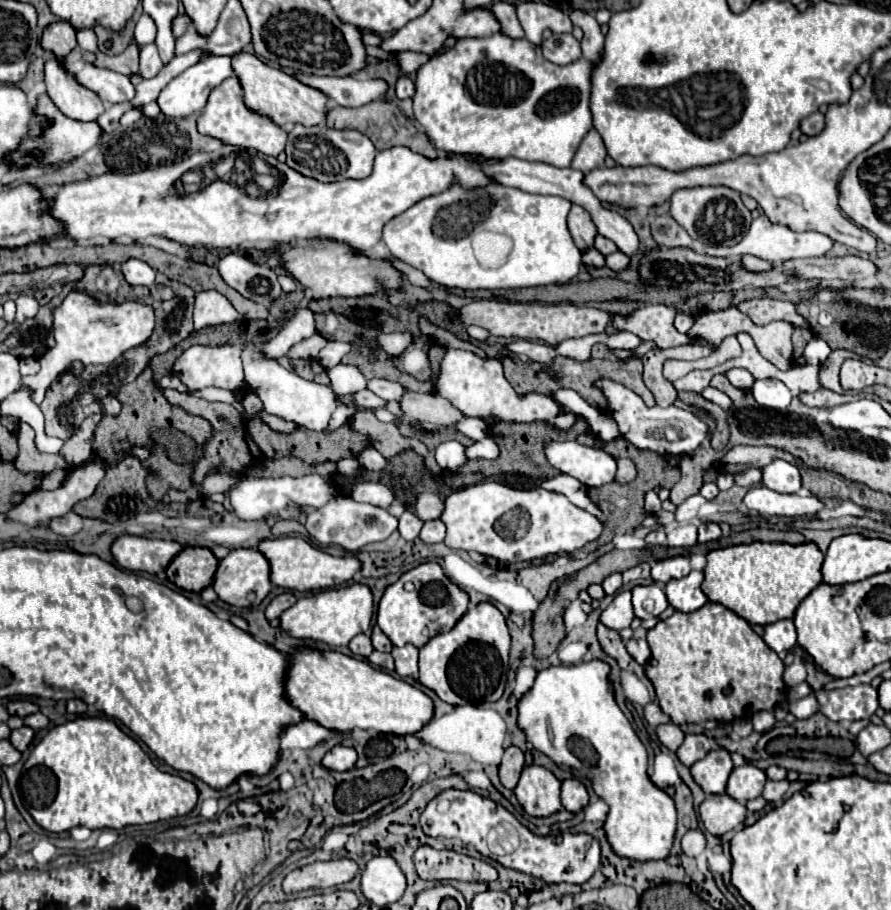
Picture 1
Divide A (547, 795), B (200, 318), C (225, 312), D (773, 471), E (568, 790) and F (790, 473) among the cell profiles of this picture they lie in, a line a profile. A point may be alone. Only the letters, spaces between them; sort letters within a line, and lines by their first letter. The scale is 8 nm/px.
A
B C
D F
E

